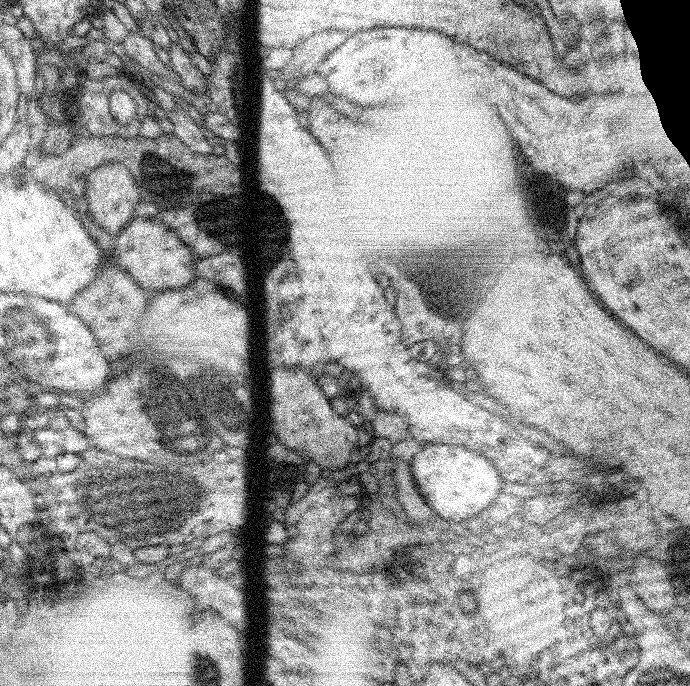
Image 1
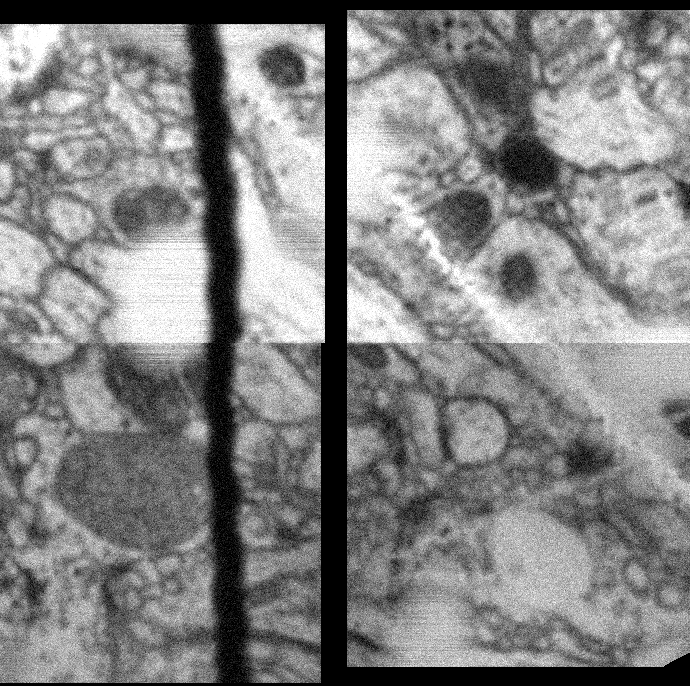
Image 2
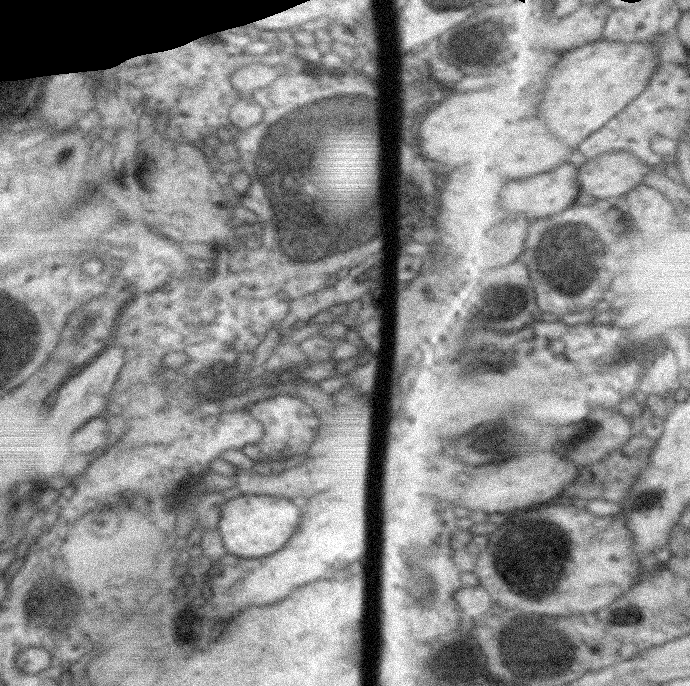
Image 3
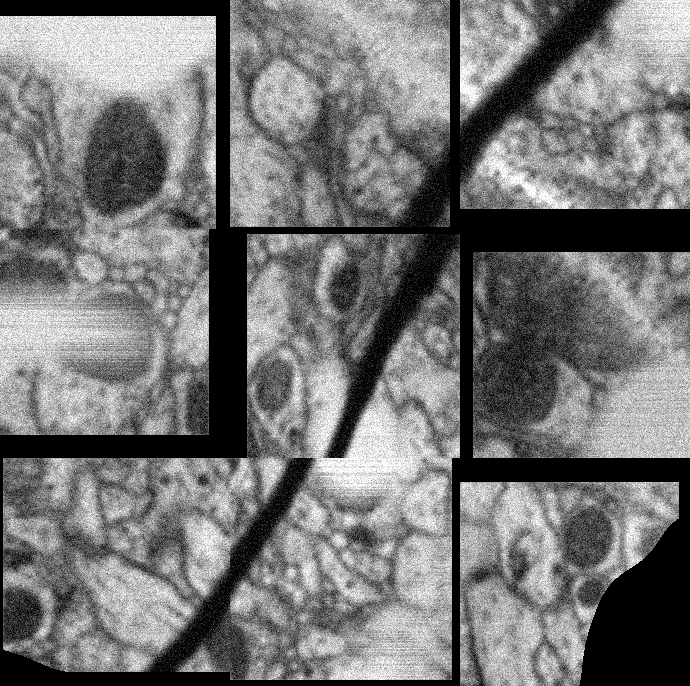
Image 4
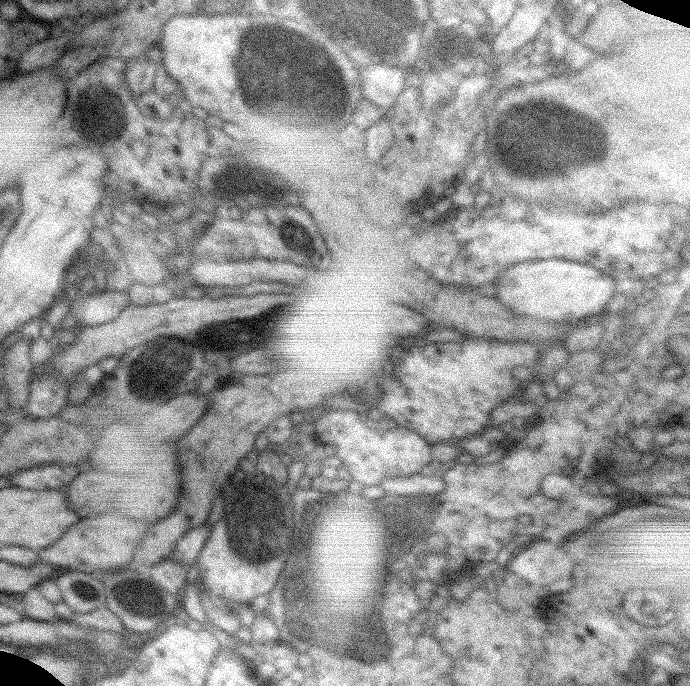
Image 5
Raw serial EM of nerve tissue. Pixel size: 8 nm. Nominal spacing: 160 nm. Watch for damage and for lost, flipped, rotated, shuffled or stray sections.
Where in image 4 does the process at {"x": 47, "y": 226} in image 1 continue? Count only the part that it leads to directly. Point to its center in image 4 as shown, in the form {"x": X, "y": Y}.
{"x": 506, "y": 633}

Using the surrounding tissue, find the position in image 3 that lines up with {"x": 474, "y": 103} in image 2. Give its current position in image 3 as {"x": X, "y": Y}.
{"x": 538, "y": 633}

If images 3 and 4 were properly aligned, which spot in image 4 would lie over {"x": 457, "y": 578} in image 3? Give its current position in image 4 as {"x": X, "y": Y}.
{"x": 117, "y": 263}

